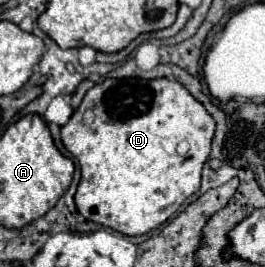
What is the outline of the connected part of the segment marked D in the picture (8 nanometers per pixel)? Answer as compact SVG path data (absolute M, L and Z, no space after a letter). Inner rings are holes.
M107 78L103 80L101 84L95 84L85 96L83 96L83 102L79 104L79 108L73 112L73 116L69 118L69 122L65 126L61 126L61 142L63 146L67 148L67 152L71 152L79 166L81 166L81 182L77 186L77 192L75 192L75 206L77 206L77 212L87 218L89 222L95 222L99 226L107 226L107 228L113 228L125 236L141 236L141 234L147 234L149 230L157 228L159 224L163 224L165 220L169 220L177 210L179 206L185 202L185 198L189 198L191 194L195 194L199 190L199 184L201 184L201 168L203 164L207 162L209 158L209 152L211 152L211 138L213 138L213 132L215 132L215 120L209 116L209 112L205 112L203 104L197 102L189 90L177 82L177 80L169 80L169 78L155 78L155 80L139 80L139 78L129 78L129 80L113 80L113 78ZM87 110L93 110L95 118L91 124L83 124L83 114Z

